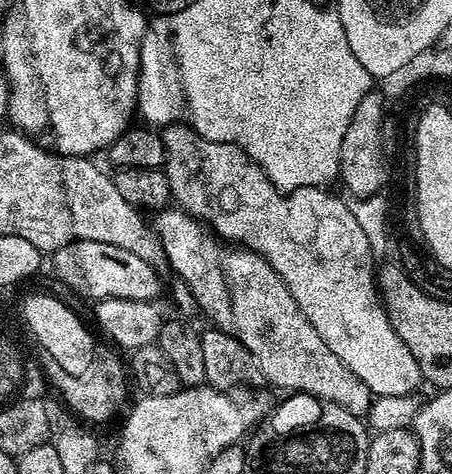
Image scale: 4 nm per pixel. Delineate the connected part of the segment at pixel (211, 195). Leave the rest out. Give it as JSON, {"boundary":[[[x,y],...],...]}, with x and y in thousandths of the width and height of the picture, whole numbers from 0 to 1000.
{"boundary":[[[383,262],[361,268],[358,281],[367,304],[363,350],[387,432],[442,462],[480,502],[538,519],[588,546],[606,574],[624,582],[633,608],[642,608],[642,624],[650,624],[677,675],[686,675],[704,709],[721,717],[721,734],[810,810],[823,835],[914,829],[923,821],[918,814],[934,806],[929,778],[916,751],[907,751],[907,734],[881,717],[881,700],[872,700],[854,667],[832,599],[827,553],[823,561],[827,521],[810,489],[801,489],[801,473],[783,464],[779,435],[732,409],[732,399],[704,392],[624,407],[531,308],[449,291],[423,266]]]}

